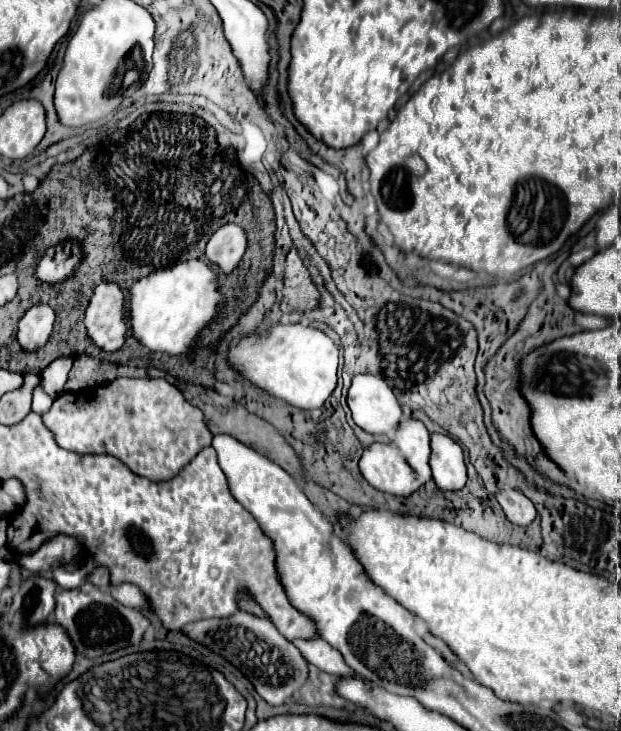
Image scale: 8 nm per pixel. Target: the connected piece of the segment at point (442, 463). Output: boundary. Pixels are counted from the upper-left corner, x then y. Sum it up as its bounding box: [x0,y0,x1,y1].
[429,434,467,490]

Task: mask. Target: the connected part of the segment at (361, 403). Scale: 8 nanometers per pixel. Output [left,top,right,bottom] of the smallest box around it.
[347,374,401,438]

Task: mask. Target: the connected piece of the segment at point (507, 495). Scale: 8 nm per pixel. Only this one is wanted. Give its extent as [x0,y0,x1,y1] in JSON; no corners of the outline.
[497,490,537,526]

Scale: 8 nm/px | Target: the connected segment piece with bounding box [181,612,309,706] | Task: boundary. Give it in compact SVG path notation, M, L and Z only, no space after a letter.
M237 612L229 618L211 618L185 624L181 632L227 658L235 668L239 668L245 678L255 686L257 694L271 706L281 706L287 698L291 698L303 686L303 678L309 672L309 662L303 658L301 650L295 648L287 638L283 638L277 628L255 614Z

